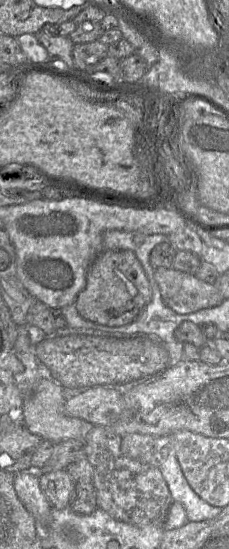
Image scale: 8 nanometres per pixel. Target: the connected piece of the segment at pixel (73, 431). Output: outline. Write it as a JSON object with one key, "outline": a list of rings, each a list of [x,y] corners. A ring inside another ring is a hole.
{"outline":[[[44,376],[38,382],[30,397],[25,398],[19,413],[19,419],[24,426],[34,435],[43,440],[60,443],[68,439],[85,440],[88,433],[94,427],[85,420],[70,417],[65,414],[65,389],[51,376]]]}

